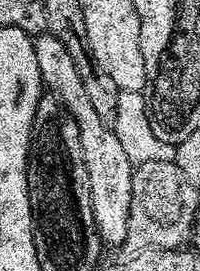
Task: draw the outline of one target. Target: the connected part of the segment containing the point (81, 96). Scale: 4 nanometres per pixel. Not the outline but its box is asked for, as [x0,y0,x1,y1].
[32,33,133,246]

